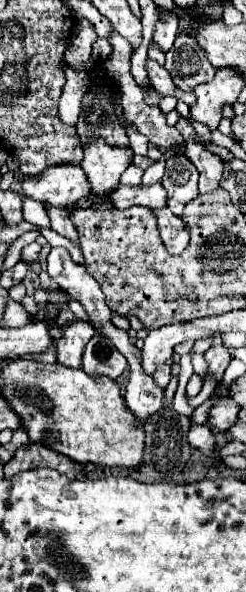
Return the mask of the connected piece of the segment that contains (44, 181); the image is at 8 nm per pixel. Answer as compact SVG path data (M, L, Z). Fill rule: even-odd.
M81 166L77 168L49 168L49 172L41 172L41 176L33 176L25 180L25 196L49 202L53 206L75 204L89 192L89 182L85 180L85 172Z

